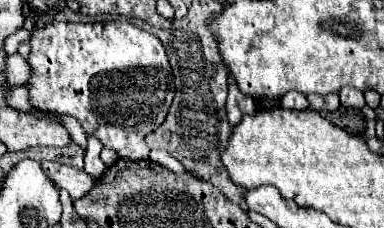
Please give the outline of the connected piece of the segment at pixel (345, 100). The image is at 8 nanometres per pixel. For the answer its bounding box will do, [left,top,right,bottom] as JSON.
[339,86,365,108]

